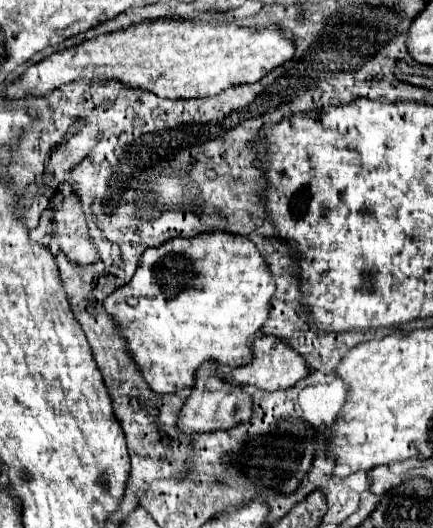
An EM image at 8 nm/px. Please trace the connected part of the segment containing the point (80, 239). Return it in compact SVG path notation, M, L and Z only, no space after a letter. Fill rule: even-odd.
M74 195L64 197L58 203L50 203L52 211L52 233L56 235L58 249L76 265L90 265L98 261L98 251L94 243L86 237L88 227L84 221L84 213L80 201Z

